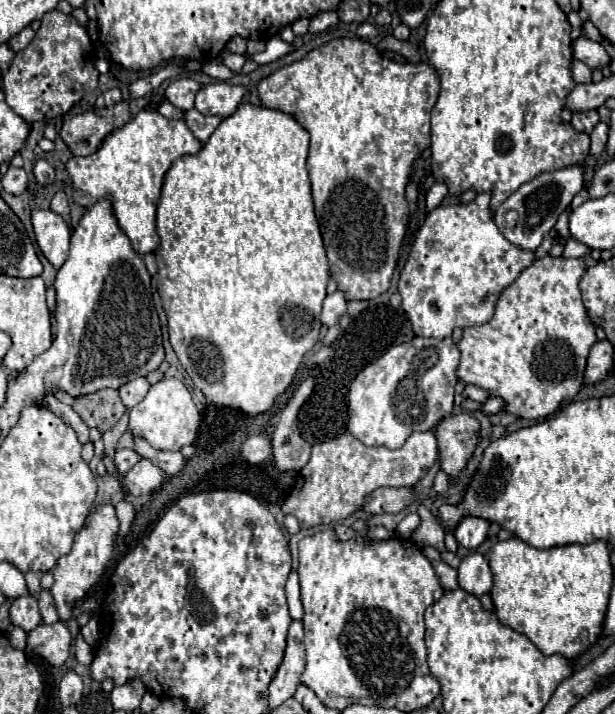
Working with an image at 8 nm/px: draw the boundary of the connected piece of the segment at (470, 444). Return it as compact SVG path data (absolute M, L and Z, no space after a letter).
M458 413L440 421L436 433L440 447L440 469L444 469L450 477L458 475L466 467L474 447L480 441L478 429L480 423L468 413Z

